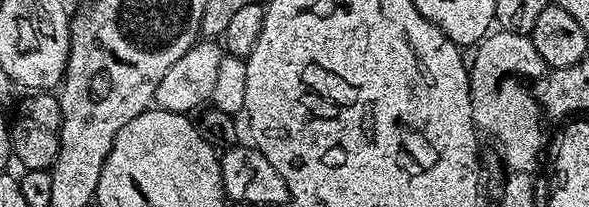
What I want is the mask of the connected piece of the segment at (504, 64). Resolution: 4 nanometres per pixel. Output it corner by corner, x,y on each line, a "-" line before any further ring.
501,29
487,35
477,44
474,53
474,63
472,59
468,67
474,126
483,136
491,135
498,142
498,151
507,168
533,172
542,151
542,131
536,127
535,120
520,114
524,105
522,99
515,96
515,90
510,83
505,83
502,76
506,71
525,72
537,80
547,74
546,62
540,53
536,53
536,45
532,45
529,35
517,35

